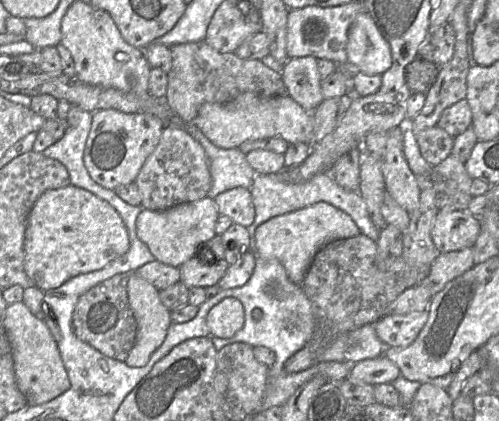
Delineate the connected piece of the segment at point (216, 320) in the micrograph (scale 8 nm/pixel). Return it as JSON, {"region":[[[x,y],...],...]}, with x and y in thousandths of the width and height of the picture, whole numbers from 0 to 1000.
{"region":[[[451,708],[429,727],[415,748],[413,770],[423,800],[463,803],[489,772],[491,746],[481,713]]]}

